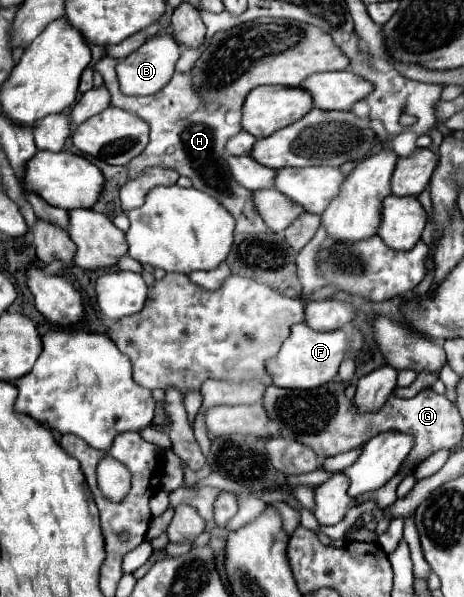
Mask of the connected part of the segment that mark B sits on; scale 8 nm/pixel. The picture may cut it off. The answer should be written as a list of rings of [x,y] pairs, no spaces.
[[[169,35],[151,37],[149,41],[145,41],[145,45],[141,45],[141,49],[137,49],[135,53],[131,53],[129,57],[125,57],[117,63],[121,93],[125,93],[125,95],[153,95],[153,93],[157,93],[171,79],[179,55],[181,55],[181,47],[177,45],[177,41],[173,37],[169,37]]]

